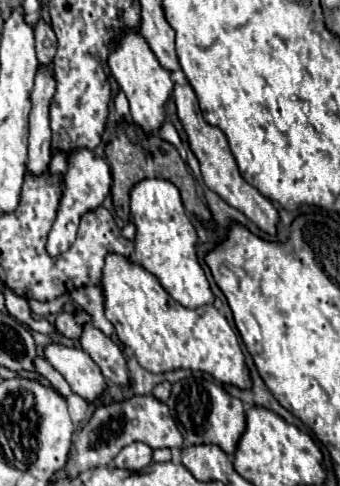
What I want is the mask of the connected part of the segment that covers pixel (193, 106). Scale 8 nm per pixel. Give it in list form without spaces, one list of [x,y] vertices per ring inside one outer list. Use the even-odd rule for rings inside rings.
[[[176,85],[174,87],[174,101],[176,101],[176,107],[178,107],[178,117],[184,125],[184,131],[188,135],[188,141],[190,141],[190,149],[194,151],[194,155],[198,157],[200,161],[200,167],[202,167],[202,177],[204,177],[204,183],[208,185],[208,189],[212,189],[214,193],[218,193],[228,205],[232,205],[234,209],[242,211],[252,223],[256,223],[264,233],[268,235],[276,235],[276,229],[278,229],[278,209],[266,199],[262,197],[252,185],[248,185],[240,171],[238,171],[238,165],[230,153],[230,147],[228,147],[228,139],[226,135],[222,133],[222,129],[210,125],[204,117],[202,117],[202,111],[198,107],[198,99],[196,99],[196,93],[190,85]]]

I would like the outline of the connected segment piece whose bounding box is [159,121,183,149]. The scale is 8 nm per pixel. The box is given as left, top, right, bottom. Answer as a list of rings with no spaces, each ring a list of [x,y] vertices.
[[[166,121],[166,123],[164,123],[164,125],[159,130],[159,135],[162,139],[171,143],[176,148],[180,149],[183,147],[182,141],[177,130],[170,122]]]

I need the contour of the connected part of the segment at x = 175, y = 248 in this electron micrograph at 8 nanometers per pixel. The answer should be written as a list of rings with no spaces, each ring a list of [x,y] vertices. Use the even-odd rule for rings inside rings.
[[[144,179],[130,191],[130,211],[136,225],[134,257],[132,261],[152,273],[160,285],[186,309],[198,309],[214,303],[214,293],[206,279],[202,265],[198,263],[196,229],[186,215],[176,185],[164,179]]]

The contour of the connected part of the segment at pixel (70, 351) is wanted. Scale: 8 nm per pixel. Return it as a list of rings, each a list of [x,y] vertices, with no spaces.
[[[52,343],[44,349],[44,353],[50,365],[64,375],[76,395],[80,395],[88,403],[104,395],[106,379],[86,351]]]

